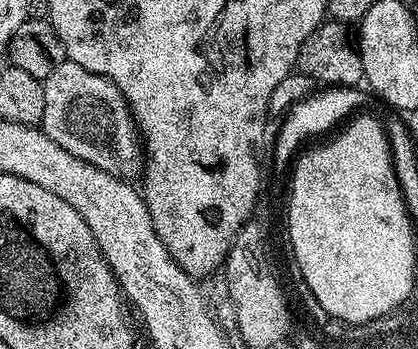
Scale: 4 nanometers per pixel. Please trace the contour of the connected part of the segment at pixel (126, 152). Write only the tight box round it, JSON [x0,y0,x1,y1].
[42,59,146,179]

